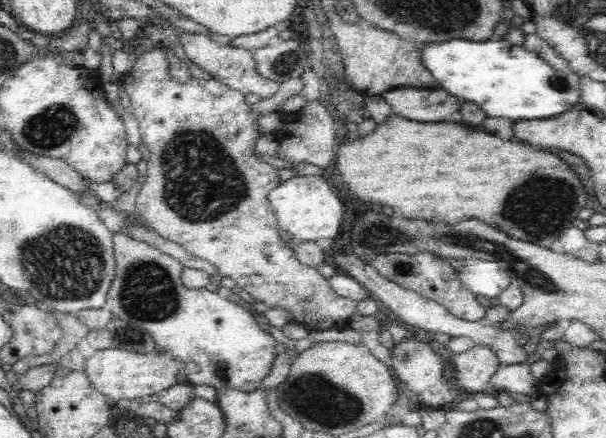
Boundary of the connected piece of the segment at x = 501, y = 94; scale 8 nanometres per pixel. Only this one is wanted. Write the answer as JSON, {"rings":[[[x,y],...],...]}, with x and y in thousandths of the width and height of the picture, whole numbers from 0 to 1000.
{"rings":[[[812,84],[799,94],[757,89],[688,103],[696,114],[696,148],[724,189],[724,201],[761,233],[787,237],[804,260],[802,269],[909,269],[939,253],[959,224],[949,169],[919,164],[883,119],[863,114],[861,105],[843,105],[828,87]]]}

